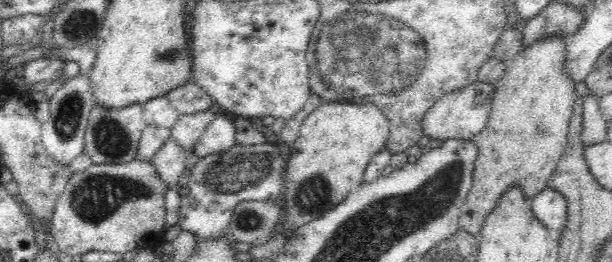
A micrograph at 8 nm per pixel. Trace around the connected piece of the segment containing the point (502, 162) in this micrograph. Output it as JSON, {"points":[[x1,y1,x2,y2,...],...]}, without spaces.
{"points":[[549,37,538,39,537,43,525,47,508,63,508,68,494,84,495,93,490,111,490,117,485,129,472,140,478,147,478,154,473,170,473,183,465,203,461,206,459,227,477,237,487,215,491,214,497,205,501,194,508,187,519,186,525,198,533,199,548,186,549,180,565,152,568,138,568,128,573,116,573,103,577,99,575,93,576,81,564,71,568,39]]}

